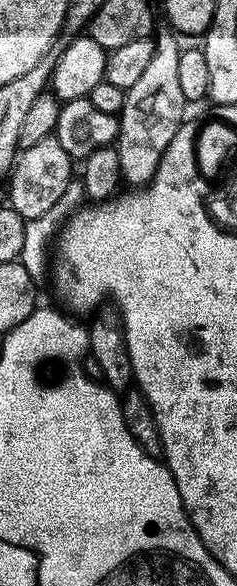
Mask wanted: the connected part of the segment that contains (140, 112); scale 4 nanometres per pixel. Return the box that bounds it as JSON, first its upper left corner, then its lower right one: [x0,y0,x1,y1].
[114,31,186,186]

